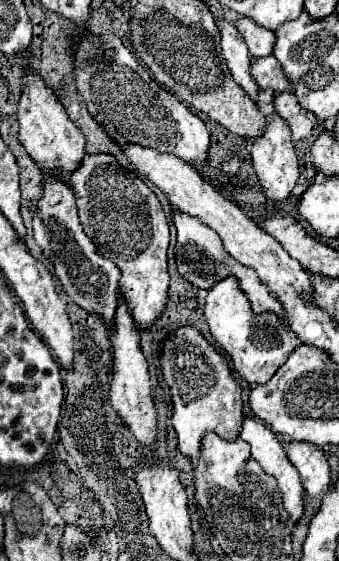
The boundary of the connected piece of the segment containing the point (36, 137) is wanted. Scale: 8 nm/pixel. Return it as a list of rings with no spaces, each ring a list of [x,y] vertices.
[[[26,75],[24,77],[24,91],[18,105],[18,121],[20,121],[20,143],[26,145],[28,155],[40,165],[46,173],[56,169],[58,175],[68,183],[72,171],[80,165],[84,157],[84,135],[80,129],[68,119],[64,105],[56,99],[54,91],[40,81],[40,77]]]

